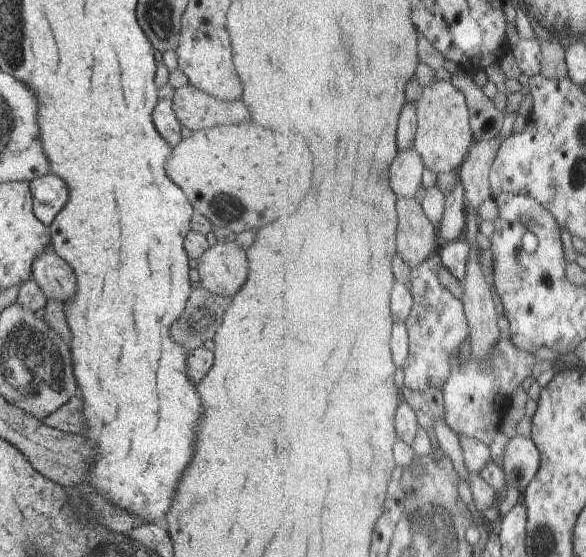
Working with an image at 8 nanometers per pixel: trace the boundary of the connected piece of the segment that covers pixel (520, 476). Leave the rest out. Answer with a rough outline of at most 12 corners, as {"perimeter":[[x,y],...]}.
{"perimeter":[[516,436],[506,447],[509,485],[537,479],[544,454],[534,438]]}

